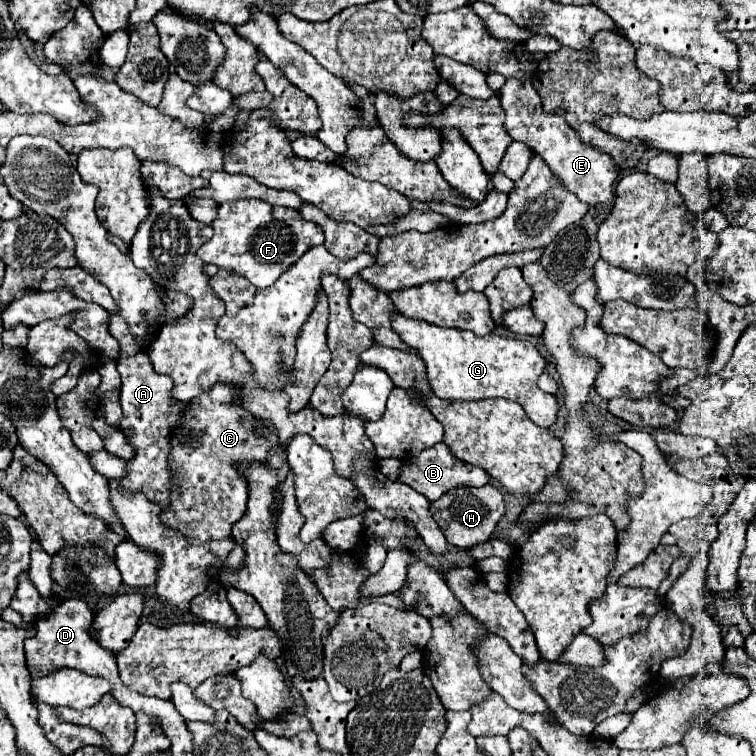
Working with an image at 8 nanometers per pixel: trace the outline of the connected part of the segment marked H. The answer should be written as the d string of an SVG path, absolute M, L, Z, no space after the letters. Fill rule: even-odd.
M494 485L456 487L444 493L440 499L436 499L430 511L450 545L460 547L460 549L472 549L474 545L480 545L492 539L492 533L498 521L504 517L504 499L502 499L502 493Z

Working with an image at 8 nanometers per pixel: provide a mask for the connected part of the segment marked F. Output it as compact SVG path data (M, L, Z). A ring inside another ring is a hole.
M260 199L222 203L212 229L214 237L198 249L198 257L204 263L214 263L222 269L242 273L256 287L270 287L310 247L324 243L322 229L304 221L298 211L290 207L272 207Z

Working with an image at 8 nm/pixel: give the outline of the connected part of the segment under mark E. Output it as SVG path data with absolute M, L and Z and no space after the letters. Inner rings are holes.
M528 75L524 77L508 77L504 87L500 89L500 101L502 109L506 113L504 127L508 135L516 141L526 143L534 153L538 153L554 177L572 191L580 201L588 203L590 207L606 205L614 201L614 183L620 177L620 169L616 167L612 155L604 153L600 147L584 143L578 133L564 121L560 115L544 113L540 97L536 89L532 87L532 79Z

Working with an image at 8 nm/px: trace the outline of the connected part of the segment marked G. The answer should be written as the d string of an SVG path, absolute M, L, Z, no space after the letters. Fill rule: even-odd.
M394 311L392 315L392 329L406 345L414 347L422 357L430 389L436 397L448 401L504 397L520 403L528 419L534 421L538 427L550 427L556 421L556 397L540 391L536 385L538 377L546 367L546 361L532 343L520 339L506 339L494 333L478 337L472 331L446 329L424 321L408 319L398 311Z

